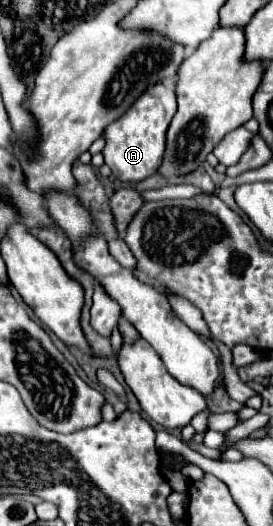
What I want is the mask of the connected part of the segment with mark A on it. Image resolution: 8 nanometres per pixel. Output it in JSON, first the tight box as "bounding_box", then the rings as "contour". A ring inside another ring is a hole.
{"bounding_box":[103,82,177,182],"contour":[[[157,82],[155,86],[149,86],[123,114],[123,118],[117,118],[107,126],[103,132],[105,138],[105,164],[111,168],[113,176],[123,182],[139,182],[151,174],[155,174],[163,158],[165,150],[165,132],[169,128],[169,122],[177,110],[175,92],[173,86],[167,86],[163,82]]]}

